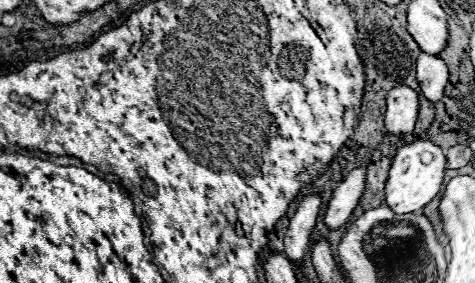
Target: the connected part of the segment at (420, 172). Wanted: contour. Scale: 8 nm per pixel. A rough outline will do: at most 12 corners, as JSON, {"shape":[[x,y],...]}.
{"shape":[[432,140],[398,148],[386,182],[396,214],[440,192],[446,156]]}

